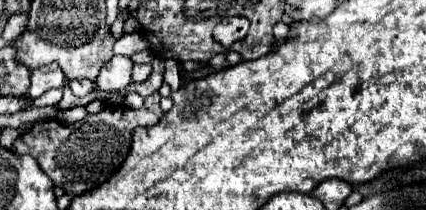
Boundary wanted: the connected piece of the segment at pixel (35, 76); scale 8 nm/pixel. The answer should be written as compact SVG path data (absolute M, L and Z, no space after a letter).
M48 63L46 67L38 67L32 71L32 85L30 85L28 95L36 99L52 87L62 87L62 81L64 81L64 73L58 67L58 63Z

